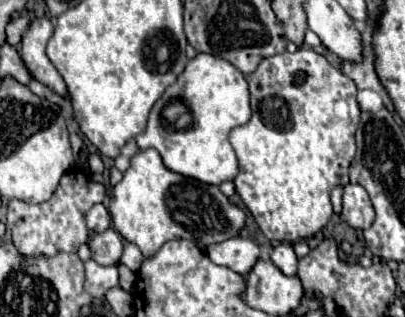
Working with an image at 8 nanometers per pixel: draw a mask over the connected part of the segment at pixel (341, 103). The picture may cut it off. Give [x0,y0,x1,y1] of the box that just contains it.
[229,48,359,244]

